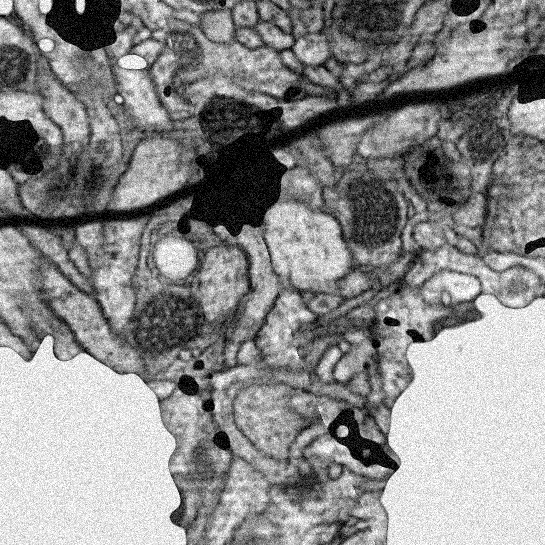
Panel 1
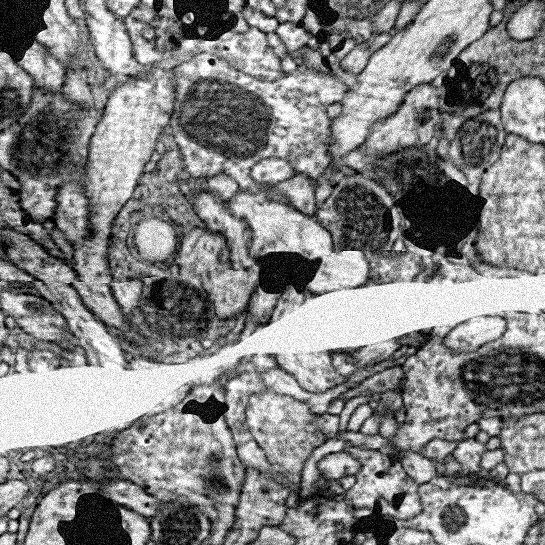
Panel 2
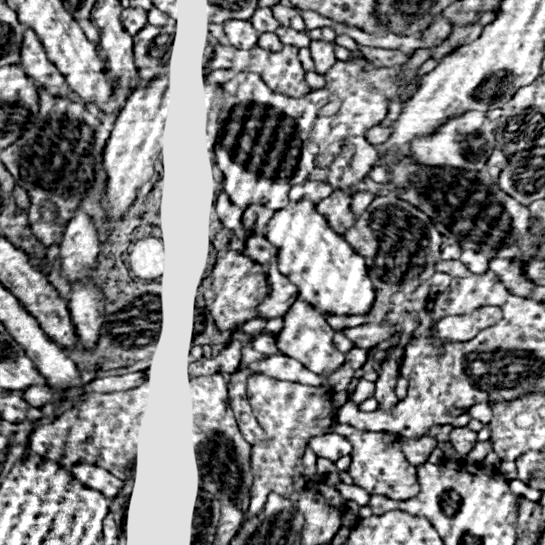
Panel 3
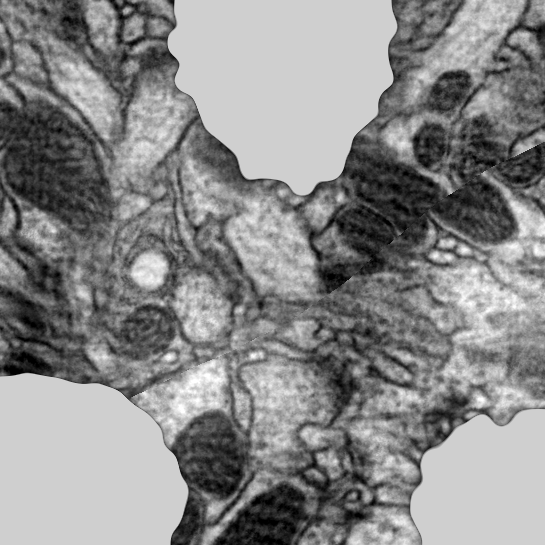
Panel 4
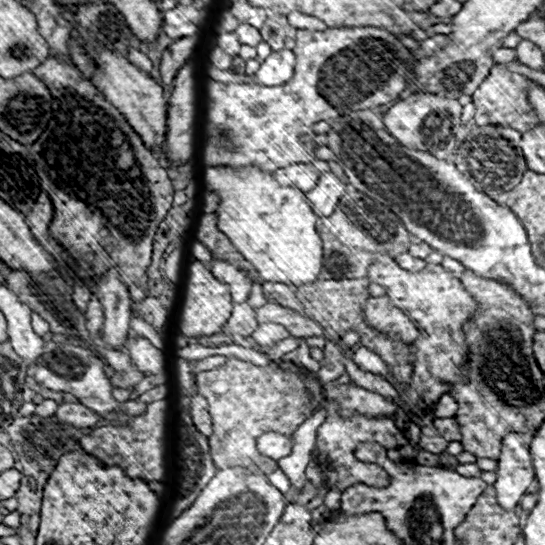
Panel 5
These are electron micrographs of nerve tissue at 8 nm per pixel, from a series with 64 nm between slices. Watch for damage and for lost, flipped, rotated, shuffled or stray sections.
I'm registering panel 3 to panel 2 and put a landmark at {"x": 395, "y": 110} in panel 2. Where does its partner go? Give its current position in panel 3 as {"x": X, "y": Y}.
{"x": 438, "y": 137}

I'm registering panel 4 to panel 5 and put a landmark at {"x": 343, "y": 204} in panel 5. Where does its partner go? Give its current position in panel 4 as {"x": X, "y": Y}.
{"x": 339, "y": 215}

